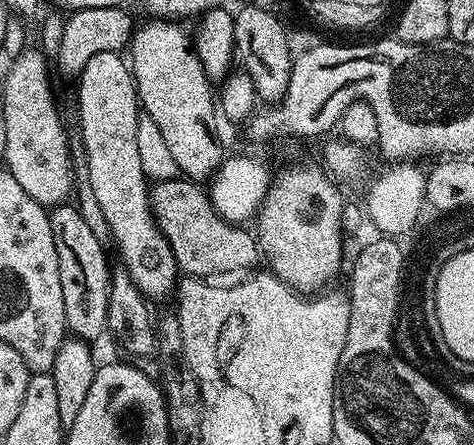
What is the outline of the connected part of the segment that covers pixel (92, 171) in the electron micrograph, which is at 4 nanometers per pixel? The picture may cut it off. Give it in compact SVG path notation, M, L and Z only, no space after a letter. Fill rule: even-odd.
M117 51L96 53L82 68L76 83L78 117L82 120L80 132L88 157L89 178L93 194L107 219L113 244L118 244L121 268L127 269L143 297L153 299L166 297L169 293L171 296L180 270L172 255L172 247L168 247L168 239L164 239L150 209L148 178L141 169L136 145L140 106L130 66Z

